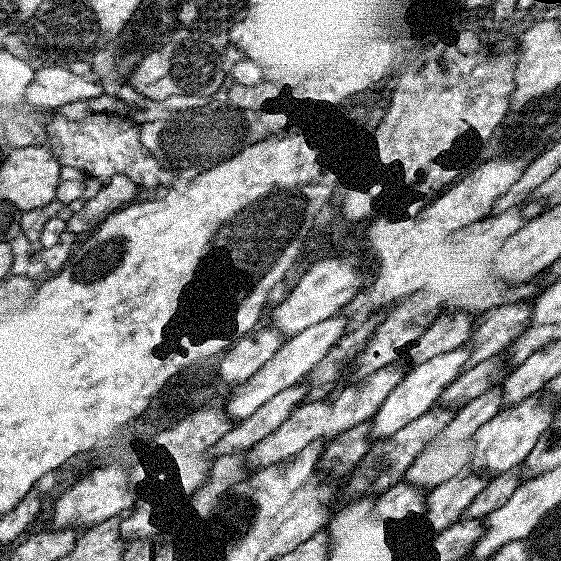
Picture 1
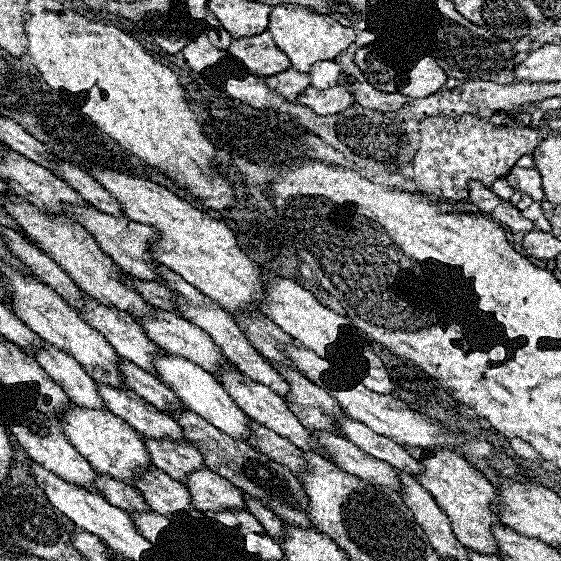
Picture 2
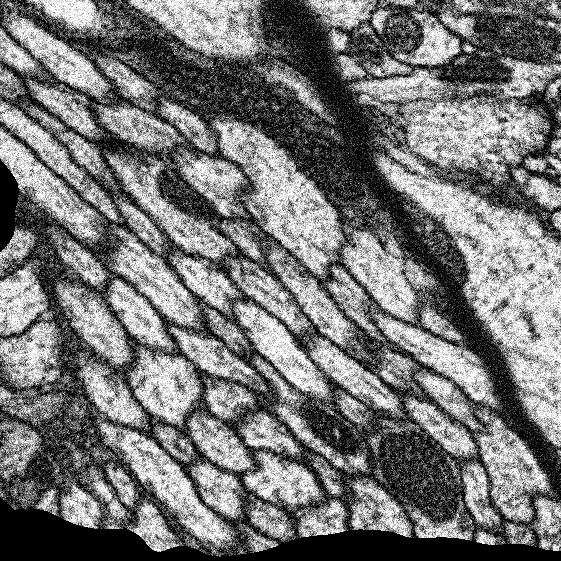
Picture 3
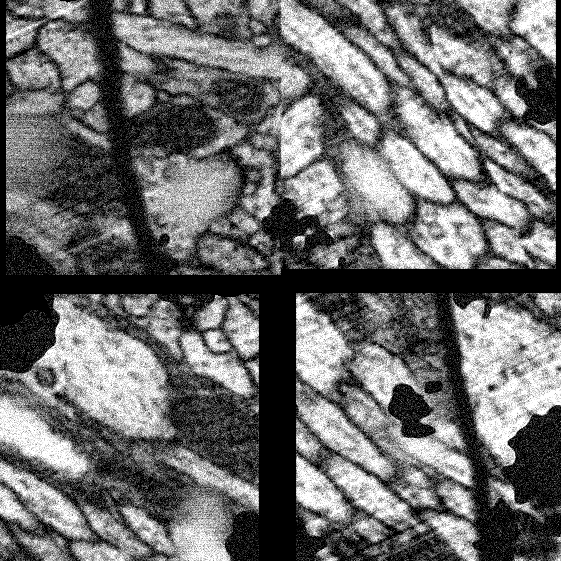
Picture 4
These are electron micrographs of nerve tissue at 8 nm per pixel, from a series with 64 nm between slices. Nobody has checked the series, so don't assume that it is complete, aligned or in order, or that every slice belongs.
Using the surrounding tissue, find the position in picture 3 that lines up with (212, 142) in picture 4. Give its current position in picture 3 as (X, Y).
(515, 88)

